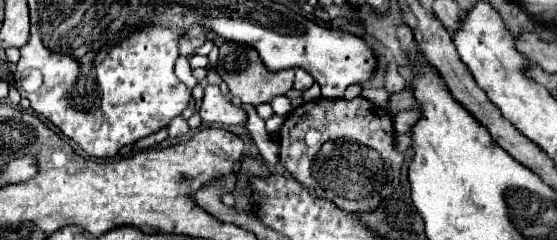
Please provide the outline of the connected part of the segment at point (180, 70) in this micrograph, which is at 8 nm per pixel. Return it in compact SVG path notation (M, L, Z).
M179 57L177 65L175 65L175 73L177 77L181 77L189 87L195 87L197 79L191 75L191 67L189 67L189 57Z

